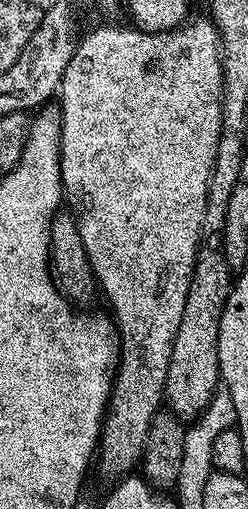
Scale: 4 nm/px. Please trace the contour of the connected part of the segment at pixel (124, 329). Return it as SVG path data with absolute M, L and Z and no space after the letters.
M194 17L192 20L186 21L184 24L175 27L173 30L164 30L163 32L155 32L148 34L136 28L128 28L129 30L120 30L117 26L101 26L98 30L93 30L89 35L82 37L77 43L77 47L73 49L71 60L67 64L67 72L63 72L63 80L59 91L59 105L61 107L61 184L66 191L74 190L75 193L81 194L81 198L85 201L85 211L79 214L79 225L81 228L81 239L83 240L83 248L89 257L89 263L93 269L93 277L99 283L99 290L109 297L109 306L111 317L115 323L115 333L121 344L121 357L117 363L117 372L113 379L113 390L109 394L109 404L105 411L105 421L101 423L101 433L99 435L99 462L101 458L101 470L105 474L110 474L113 480L120 479L122 476L128 475L141 461L141 453L145 447L147 440L147 432L151 428L151 424L155 420L155 416L162 409L165 402L165 385L167 384L167 368L171 360L171 348L175 348L175 332L179 332L179 320L183 320L183 304L187 304L187 292L191 288L191 276L195 268L195 260L197 259L197 247L201 244L201 229L203 228L203 212L207 208L207 188L211 180L211 172L215 164L215 152L219 148L219 132L221 131L221 97L223 96L223 68L221 67L221 41L217 35L217 30L213 27L212 21L208 17Z

